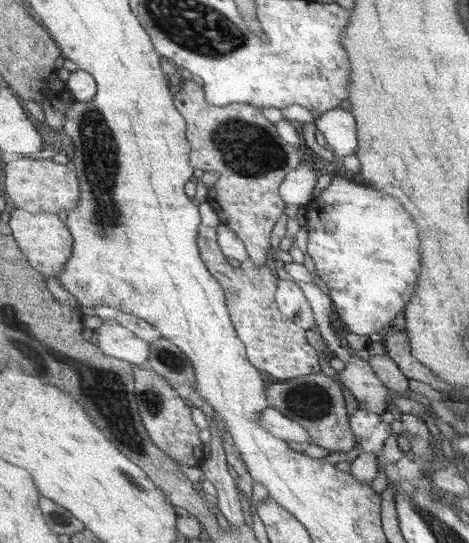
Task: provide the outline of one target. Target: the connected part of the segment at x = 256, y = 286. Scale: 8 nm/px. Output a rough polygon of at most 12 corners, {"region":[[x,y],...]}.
{"region":[[200,205],[202,258],[225,288],[250,361],[275,380],[321,373],[307,332],[281,312],[279,278],[231,266],[219,210]]}

